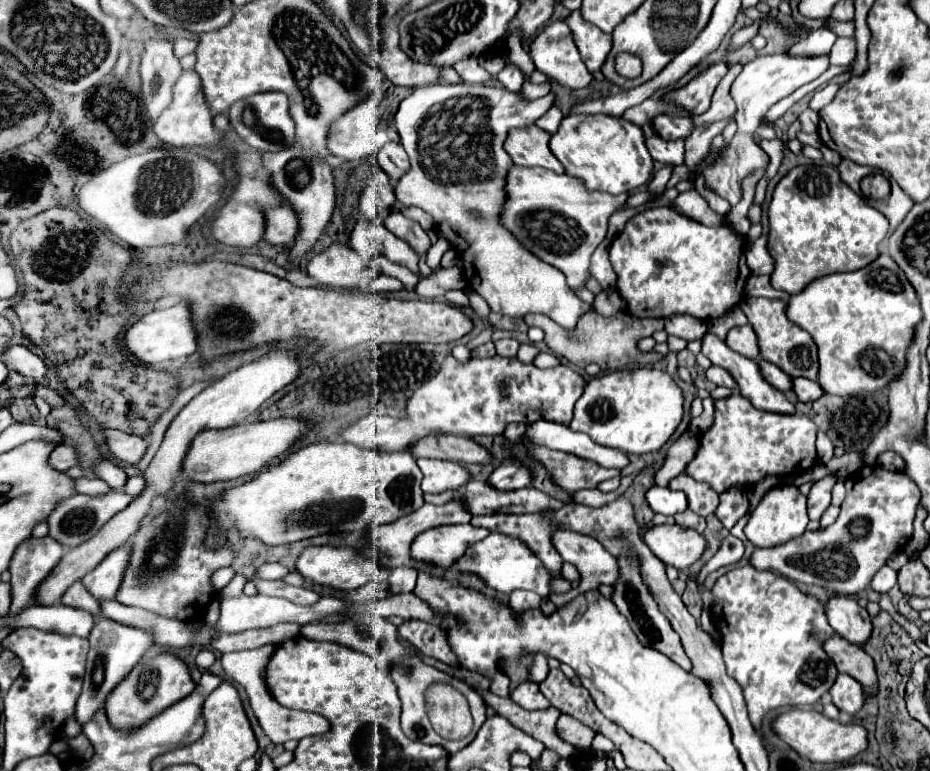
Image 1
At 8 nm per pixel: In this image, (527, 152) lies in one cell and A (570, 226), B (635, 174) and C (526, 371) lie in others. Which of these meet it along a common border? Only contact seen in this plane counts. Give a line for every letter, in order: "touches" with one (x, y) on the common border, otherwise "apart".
A: touches (540, 166)
B: touches (556, 156)
C: apart

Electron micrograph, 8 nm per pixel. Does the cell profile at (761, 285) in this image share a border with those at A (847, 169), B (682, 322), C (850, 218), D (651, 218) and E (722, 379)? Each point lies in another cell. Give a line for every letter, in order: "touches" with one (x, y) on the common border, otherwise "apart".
A: apart
B: apart
C: touches (776, 288)
D: touches (744, 286)
E: apart

